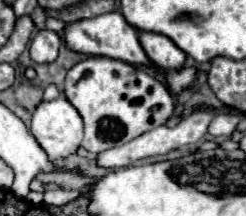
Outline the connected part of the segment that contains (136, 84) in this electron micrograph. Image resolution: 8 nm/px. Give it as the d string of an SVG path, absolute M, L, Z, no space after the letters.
M90 57L74 65L66 75L64 93L84 119L82 147L94 155L120 147L138 135L164 125L174 113L174 97L162 81L148 75L144 69L108 57Z

